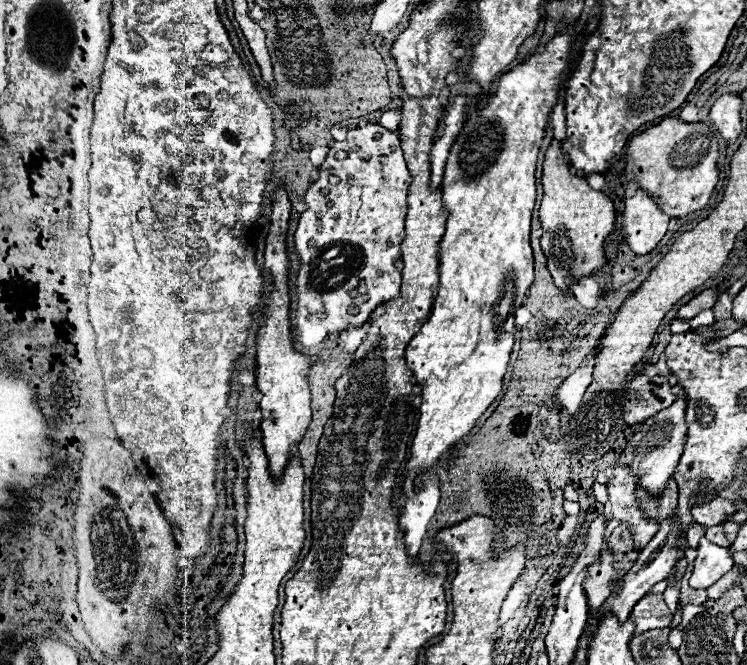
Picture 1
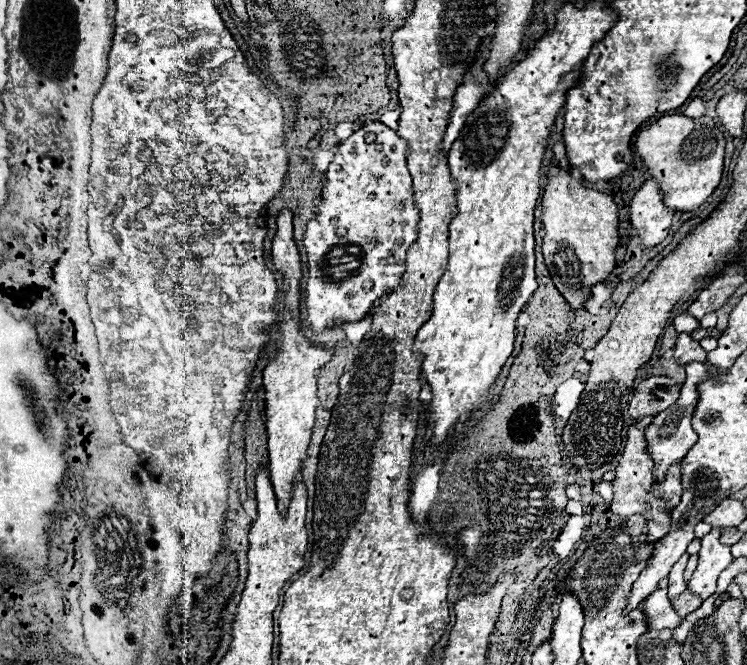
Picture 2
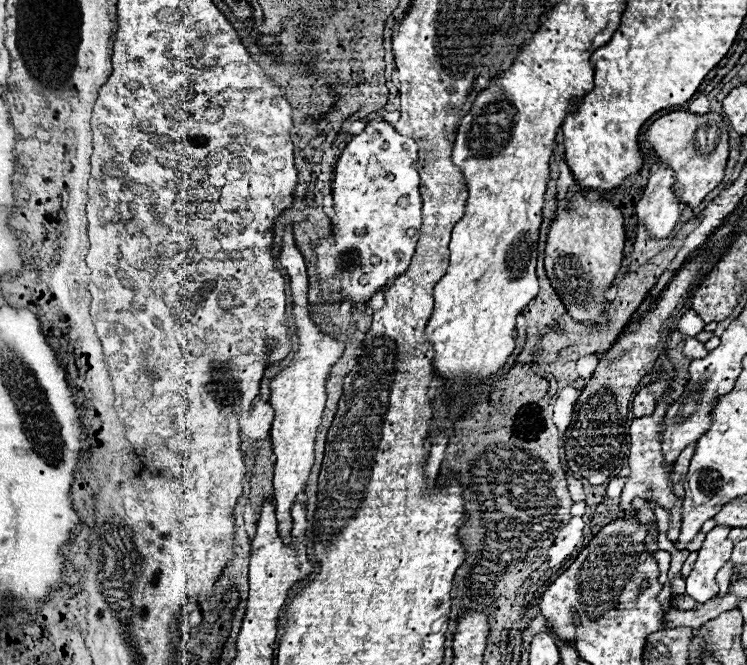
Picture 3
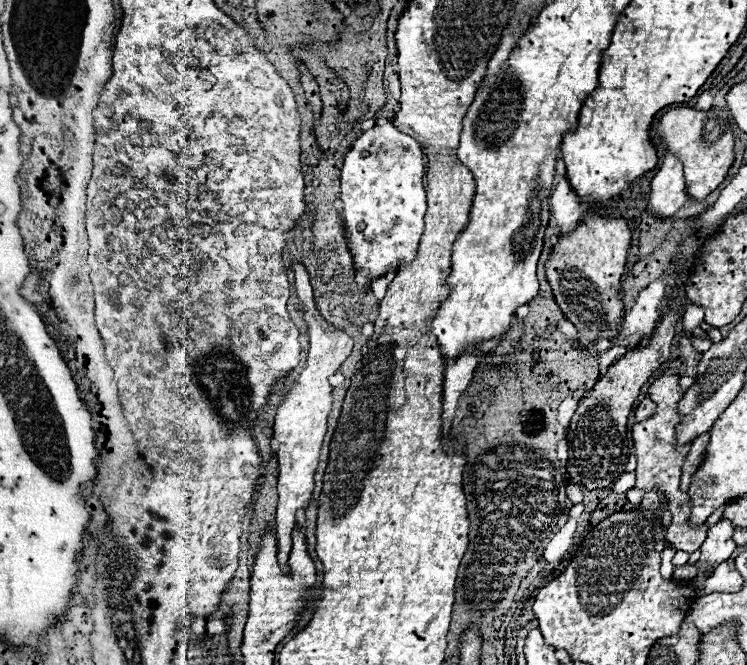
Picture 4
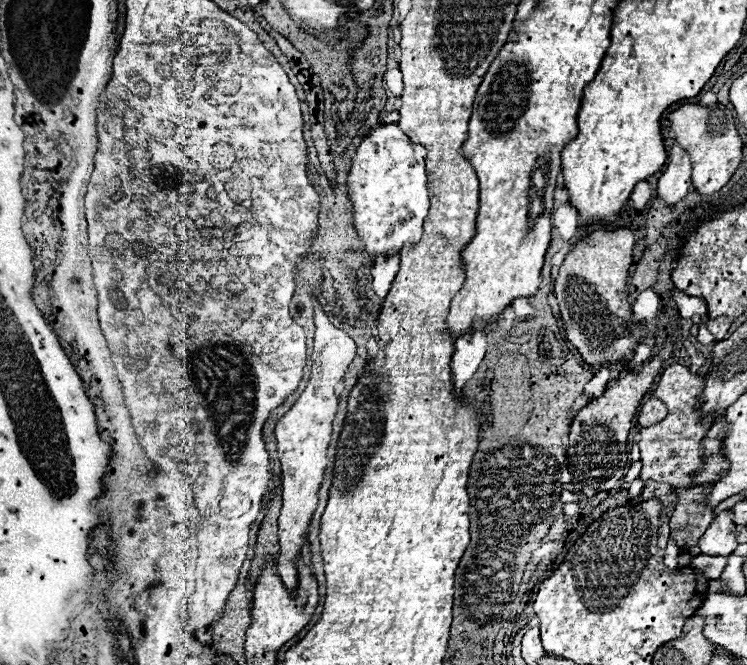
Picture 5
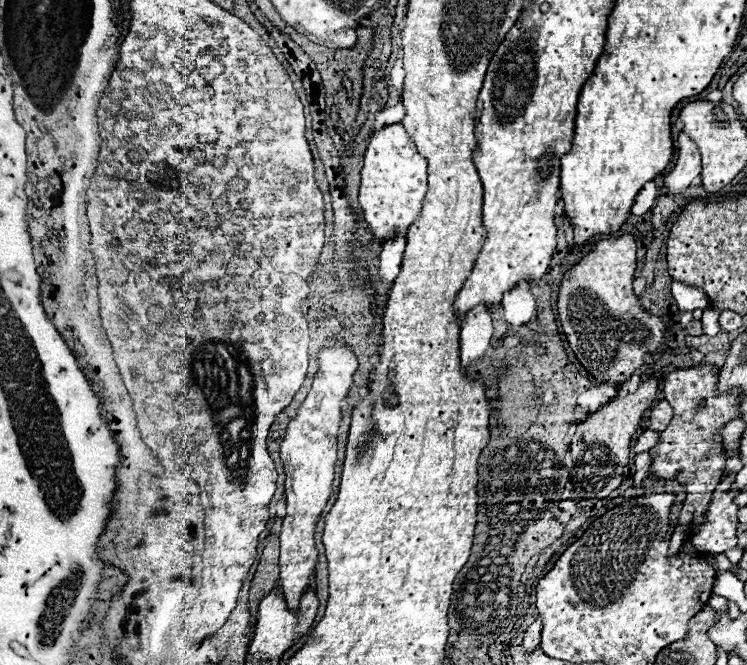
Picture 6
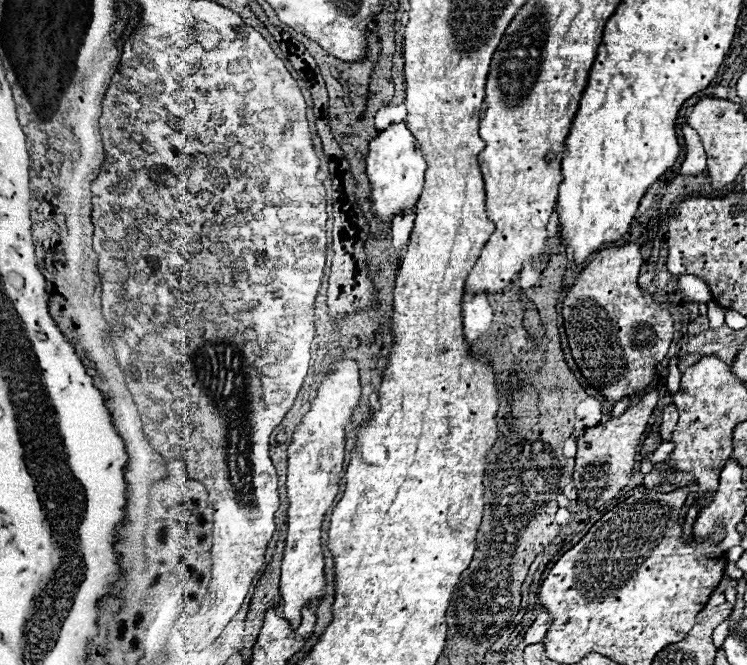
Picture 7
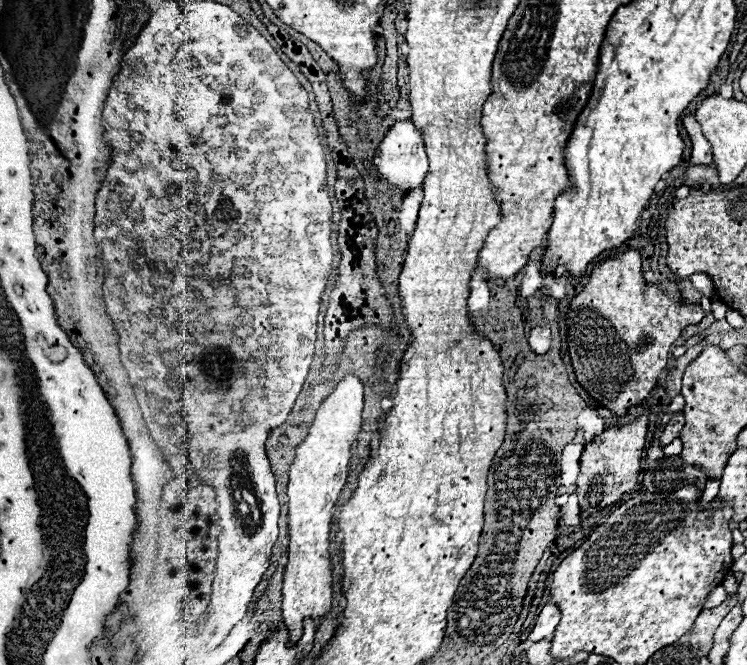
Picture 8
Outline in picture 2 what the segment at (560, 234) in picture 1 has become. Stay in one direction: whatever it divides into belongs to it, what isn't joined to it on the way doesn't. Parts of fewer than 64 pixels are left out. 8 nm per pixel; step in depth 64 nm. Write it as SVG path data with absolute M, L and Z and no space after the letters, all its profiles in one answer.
M556 162L548 164L542 196L542 254L550 276L574 308L584 308L584 296L590 294L590 286L604 282L616 268L614 250L618 246L618 210L608 194L596 192L574 180Z

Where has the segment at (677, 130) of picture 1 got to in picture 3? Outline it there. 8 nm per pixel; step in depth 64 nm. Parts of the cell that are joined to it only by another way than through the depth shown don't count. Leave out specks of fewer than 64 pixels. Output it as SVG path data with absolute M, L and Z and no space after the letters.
M670 112L658 118L642 134L642 144L660 164L668 164L674 170L674 194L684 206L698 206L724 178L728 162L728 124L718 112L702 116L690 112Z

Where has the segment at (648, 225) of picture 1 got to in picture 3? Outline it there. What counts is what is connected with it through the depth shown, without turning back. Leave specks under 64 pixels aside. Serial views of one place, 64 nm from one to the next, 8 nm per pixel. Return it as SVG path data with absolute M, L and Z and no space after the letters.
M666 166L656 168L648 178L640 200L636 202L636 218L646 226L646 232L654 240L668 238L680 216L680 204L672 192L672 174L674 172Z

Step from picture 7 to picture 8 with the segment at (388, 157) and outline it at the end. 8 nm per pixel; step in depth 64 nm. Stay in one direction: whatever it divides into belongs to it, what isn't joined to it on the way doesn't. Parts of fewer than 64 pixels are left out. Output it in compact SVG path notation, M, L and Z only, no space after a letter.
M410 120L396 122L394 126L390 126L386 136L378 144L378 148L374 150L372 166L378 172L378 180L400 188L404 194L420 188L422 180L424 180L424 176L428 172L428 158L426 158L424 140L422 140L420 130L416 130Z

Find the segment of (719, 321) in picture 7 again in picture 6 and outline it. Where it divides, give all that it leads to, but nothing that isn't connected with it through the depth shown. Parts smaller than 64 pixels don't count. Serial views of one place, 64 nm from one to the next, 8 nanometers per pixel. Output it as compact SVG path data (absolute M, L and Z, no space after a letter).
M706 308L700 322L702 322L702 330L708 338L714 338L718 334L718 312L716 310Z

